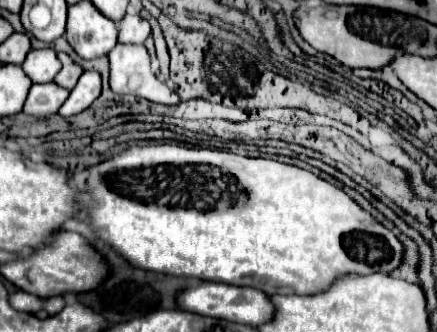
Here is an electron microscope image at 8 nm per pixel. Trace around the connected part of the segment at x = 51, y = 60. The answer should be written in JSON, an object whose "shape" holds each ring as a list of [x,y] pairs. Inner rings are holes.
{"shape":[[[42,48],[42,50],[30,50],[24,64],[24,72],[30,76],[32,82],[52,82],[54,76],[60,72],[62,64],[52,48]]]}

